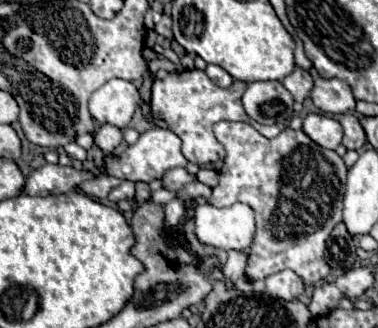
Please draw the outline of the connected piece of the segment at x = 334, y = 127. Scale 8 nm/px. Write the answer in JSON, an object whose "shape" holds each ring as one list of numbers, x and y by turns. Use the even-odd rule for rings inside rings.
{"shape":[[308,113,308,117,304,119,302,131,320,147,326,149,336,149,342,141,342,127,336,119,326,117,326,115,318,115,318,113]]}

